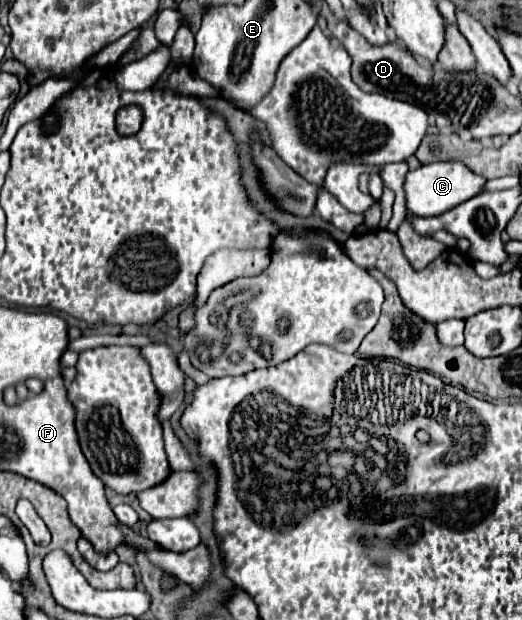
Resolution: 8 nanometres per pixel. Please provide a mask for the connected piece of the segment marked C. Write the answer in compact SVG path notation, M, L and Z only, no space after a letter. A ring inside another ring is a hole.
M449 161L449 163L429 163L429 165L421 165L419 169L413 169L407 173L405 177L405 207L407 211L411 211L417 217L433 217L433 215L441 215L453 207L457 207L459 203L471 199L473 195L481 193L485 179L471 173L463 163L459 161Z

